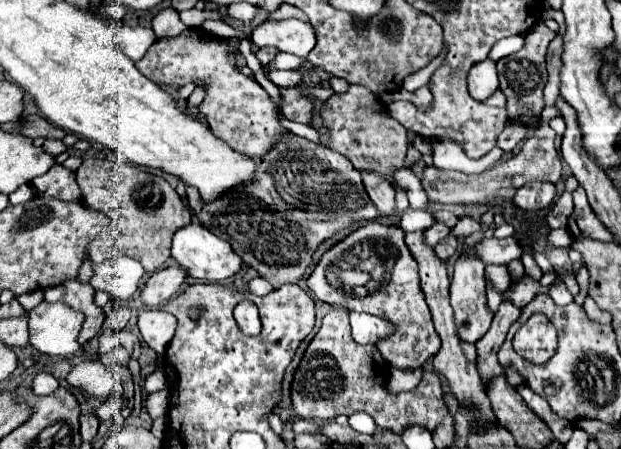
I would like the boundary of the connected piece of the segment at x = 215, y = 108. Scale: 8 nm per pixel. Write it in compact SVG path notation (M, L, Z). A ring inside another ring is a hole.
M188 28L174 38L156 40L146 56L136 62L136 68L154 84L180 88L198 80L206 82L206 96L198 106L198 112L206 118L212 134L240 154L262 156L272 148L274 138L284 132L284 128L280 126L276 108L266 90L236 68L236 44L238 38L218 38L200 28Z

